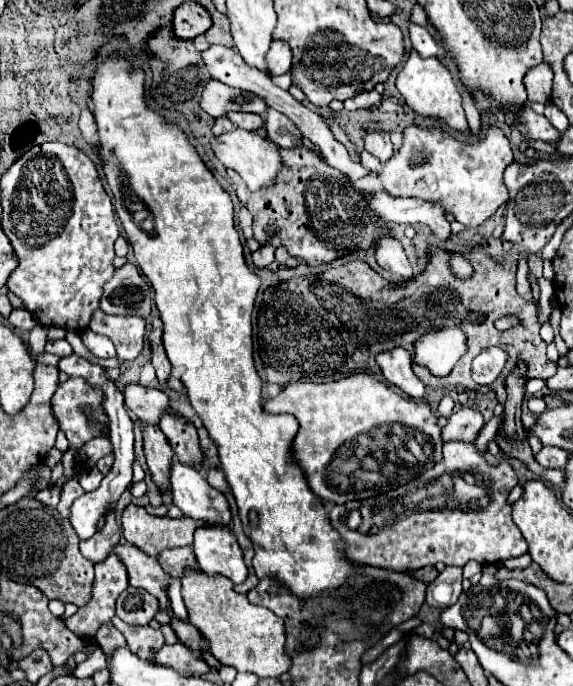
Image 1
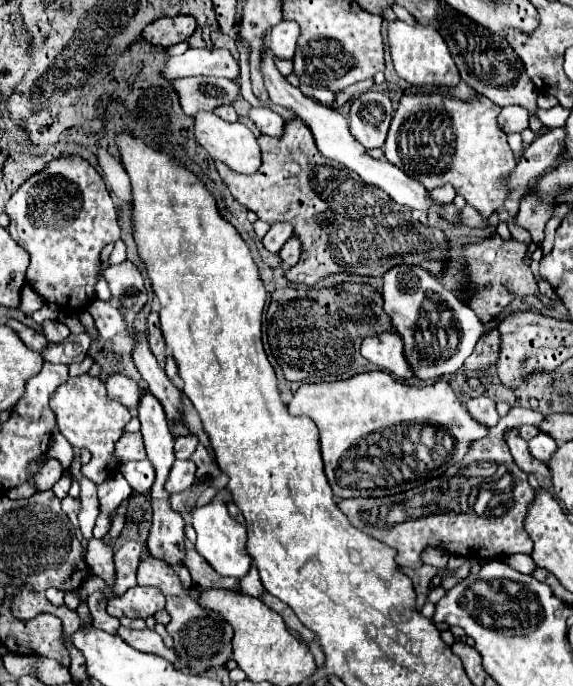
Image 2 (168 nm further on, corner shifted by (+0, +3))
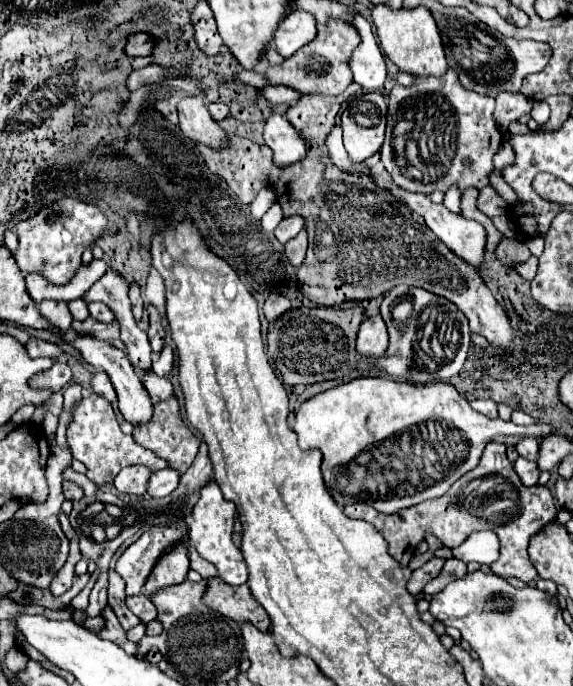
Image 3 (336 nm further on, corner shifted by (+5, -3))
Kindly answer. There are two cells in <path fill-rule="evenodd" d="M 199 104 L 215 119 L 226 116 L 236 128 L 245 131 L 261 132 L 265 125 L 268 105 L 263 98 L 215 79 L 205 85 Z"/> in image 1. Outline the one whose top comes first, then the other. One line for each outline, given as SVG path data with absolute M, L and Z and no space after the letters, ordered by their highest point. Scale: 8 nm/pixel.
M215 79L205 85L200 98L200 108L217 119L226 116L229 111L259 114L265 118L267 103L257 94L226 86Z
M229 111L226 118L229 119L236 128L242 128L245 131L261 132L265 125L265 118L254 113Z

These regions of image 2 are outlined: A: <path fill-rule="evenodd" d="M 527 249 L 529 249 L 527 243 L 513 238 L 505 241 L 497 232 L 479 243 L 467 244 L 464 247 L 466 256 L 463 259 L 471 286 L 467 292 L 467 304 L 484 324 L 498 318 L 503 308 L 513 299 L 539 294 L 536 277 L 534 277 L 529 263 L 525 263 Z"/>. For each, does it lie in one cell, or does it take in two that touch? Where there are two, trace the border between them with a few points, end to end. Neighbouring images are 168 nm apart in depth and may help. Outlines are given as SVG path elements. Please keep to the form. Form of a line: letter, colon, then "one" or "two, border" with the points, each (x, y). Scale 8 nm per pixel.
A: one

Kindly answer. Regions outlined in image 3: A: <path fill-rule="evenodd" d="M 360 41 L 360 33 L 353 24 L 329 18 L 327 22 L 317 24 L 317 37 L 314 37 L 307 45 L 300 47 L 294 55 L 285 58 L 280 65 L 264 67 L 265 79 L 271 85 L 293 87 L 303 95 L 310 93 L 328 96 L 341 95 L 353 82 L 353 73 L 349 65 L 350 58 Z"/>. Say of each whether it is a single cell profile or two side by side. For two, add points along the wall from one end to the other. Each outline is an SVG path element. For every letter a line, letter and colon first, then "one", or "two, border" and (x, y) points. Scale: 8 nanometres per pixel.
A: one

